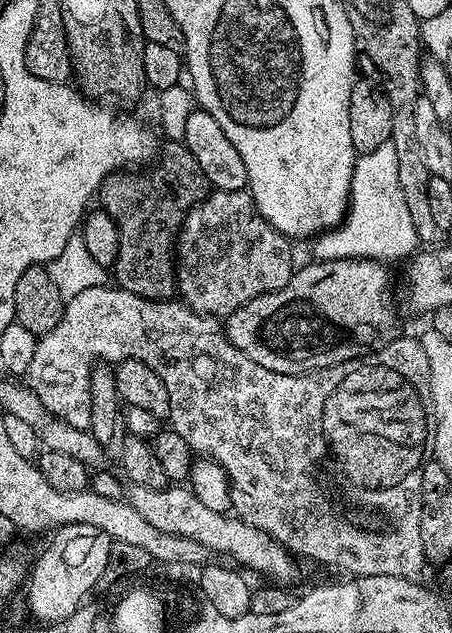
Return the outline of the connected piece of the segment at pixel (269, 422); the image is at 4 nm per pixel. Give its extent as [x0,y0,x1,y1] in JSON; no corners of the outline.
[24,284,432,580]

